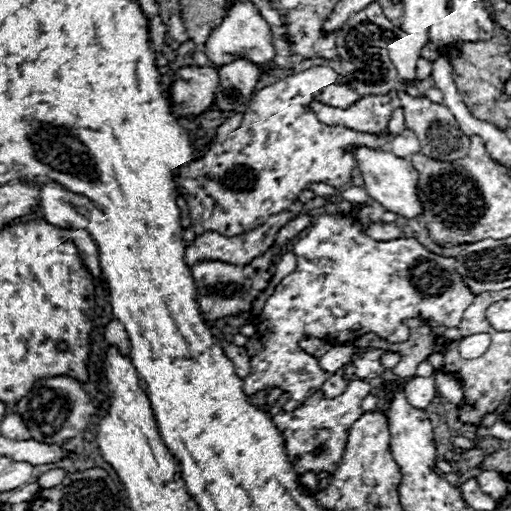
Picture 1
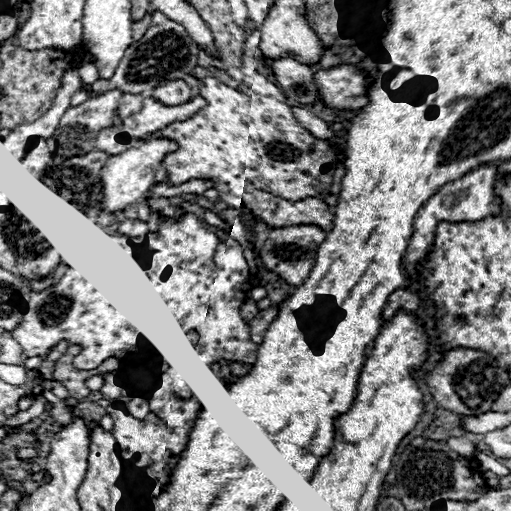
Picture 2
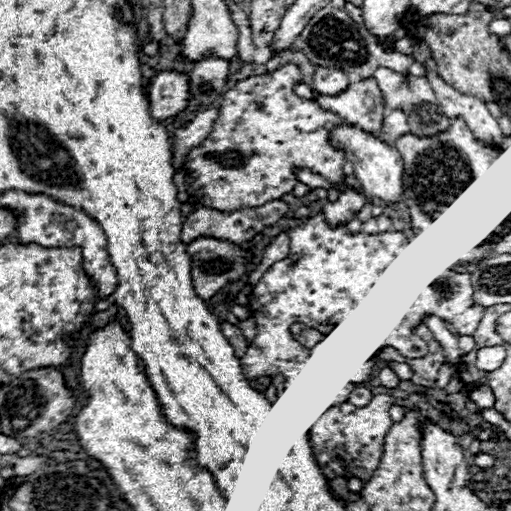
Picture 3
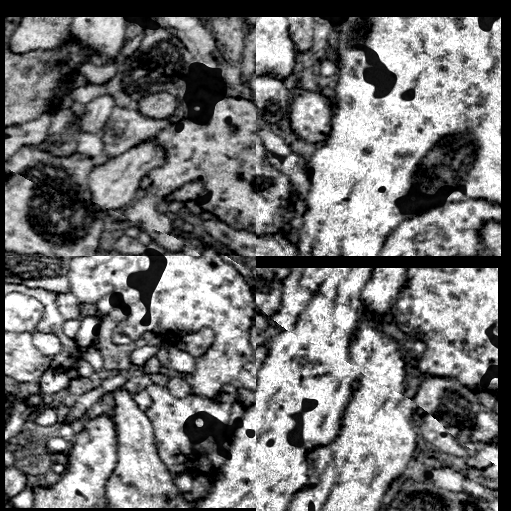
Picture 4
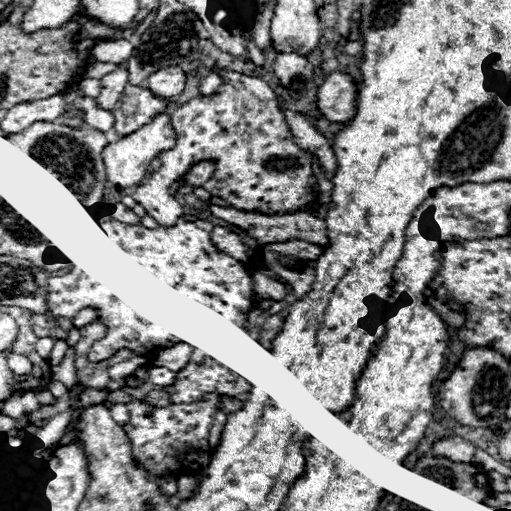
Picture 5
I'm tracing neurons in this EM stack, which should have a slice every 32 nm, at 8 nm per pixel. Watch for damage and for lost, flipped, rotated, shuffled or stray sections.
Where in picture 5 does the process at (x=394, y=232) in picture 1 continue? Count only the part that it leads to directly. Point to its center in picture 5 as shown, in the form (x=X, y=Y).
(x=123, y=214)

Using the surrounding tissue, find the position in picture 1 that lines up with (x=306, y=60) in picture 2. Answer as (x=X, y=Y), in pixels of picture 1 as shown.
(x=222, y=58)

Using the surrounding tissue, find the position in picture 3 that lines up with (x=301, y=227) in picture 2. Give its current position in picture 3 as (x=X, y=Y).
(x=212, y=239)

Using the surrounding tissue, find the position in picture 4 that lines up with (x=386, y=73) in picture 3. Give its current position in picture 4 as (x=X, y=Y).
(x=99, y=103)

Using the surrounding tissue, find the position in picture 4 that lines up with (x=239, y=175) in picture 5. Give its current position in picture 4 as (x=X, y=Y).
(x=232, y=191)

